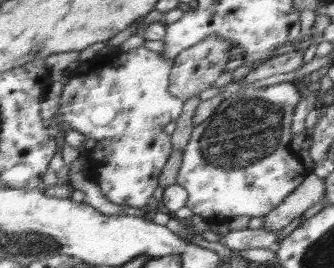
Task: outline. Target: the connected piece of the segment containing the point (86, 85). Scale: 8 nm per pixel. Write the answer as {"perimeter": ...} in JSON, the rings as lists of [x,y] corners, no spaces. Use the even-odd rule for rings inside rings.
{"perimeter":[[[141,46],[128,51],[119,49],[108,57],[101,55],[99,60],[92,59],[89,61],[90,71],[84,74],[69,73],[69,82],[60,97],[59,111],[48,128],[60,139],[64,132],[59,132],[58,127],[63,127],[67,133],[81,131],[85,137],[97,140],[93,161],[87,165],[91,170],[90,179],[101,187],[104,195],[113,203],[147,209],[157,187],[162,185],[162,174],[175,150],[173,136],[165,132],[165,127],[171,121],[178,121],[186,104],[185,100],[171,92],[175,61],[175,58],[167,58],[163,53]]]}

